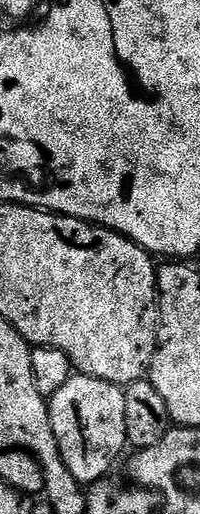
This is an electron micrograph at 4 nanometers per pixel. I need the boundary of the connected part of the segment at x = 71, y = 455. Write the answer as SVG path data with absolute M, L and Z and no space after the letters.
M77 373L71 374L68 382L60 389L56 389L56 393L49 396L49 409L52 421L52 430L56 435L56 440L59 441L60 455L63 458L63 463L68 467L70 473L81 485L93 485L95 483L101 483L107 478L106 475L114 467L114 462L122 455L122 450L127 450L128 444L126 442L126 430L124 429L124 390L123 388L117 387L114 383L108 381L100 381L96 377L88 377L87 375L80 375Z

